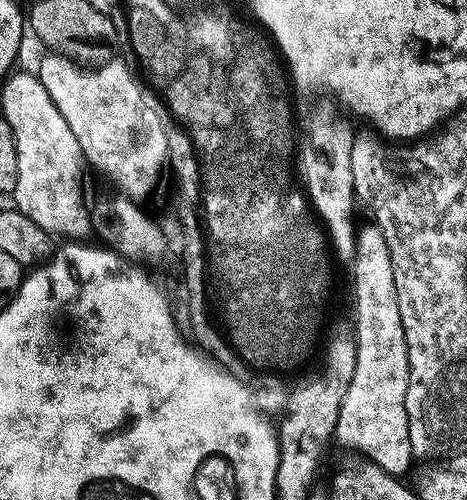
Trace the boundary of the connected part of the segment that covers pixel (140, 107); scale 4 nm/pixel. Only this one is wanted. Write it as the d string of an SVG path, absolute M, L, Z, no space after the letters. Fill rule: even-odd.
M44 53L38 74L50 101L66 117L70 133L78 137L85 160L112 178L117 192L133 201L144 198L156 187L160 170L168 163L166 132L161 118L152 106L149 88L136 80L137 72L117 57L99 65L81 65L61 53Z

